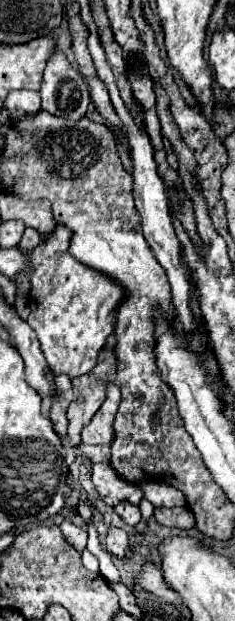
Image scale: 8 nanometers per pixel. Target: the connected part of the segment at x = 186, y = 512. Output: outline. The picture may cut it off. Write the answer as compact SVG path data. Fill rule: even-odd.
M155 508L153 516L161 526L169 526L169 528L187 530L195 524L195 516L191 514L189 508Z

